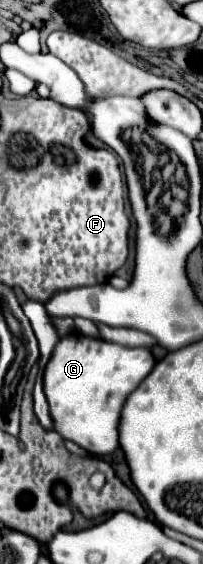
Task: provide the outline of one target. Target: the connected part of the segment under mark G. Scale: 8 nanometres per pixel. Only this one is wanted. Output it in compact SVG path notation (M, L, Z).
M81 333L63 337L45 367L45 395L55 421L55 431L93 455L107 455L119 449L121 409L133 389L151 373L155 359L145 347L123 347Z

